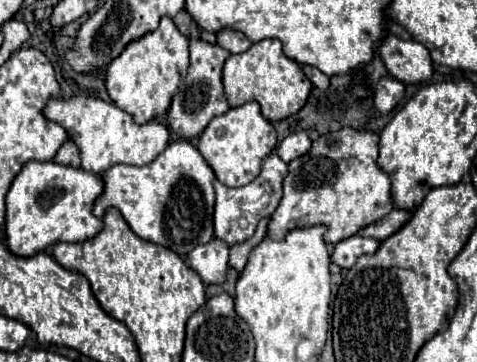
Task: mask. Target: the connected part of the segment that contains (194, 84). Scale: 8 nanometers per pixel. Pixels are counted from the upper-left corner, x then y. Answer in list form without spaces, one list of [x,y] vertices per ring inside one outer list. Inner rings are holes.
[[[190,39],[190,67],[188,67],[186,83],[174,95],[172,105],[168,109],[168,125],[178,137],[184,139],[198,137],[214,117],[224,115],[230,109],[222,89],[222,65],[228,57],[230,51],[222,49],[220,45],[210,45],[202,39]]]

